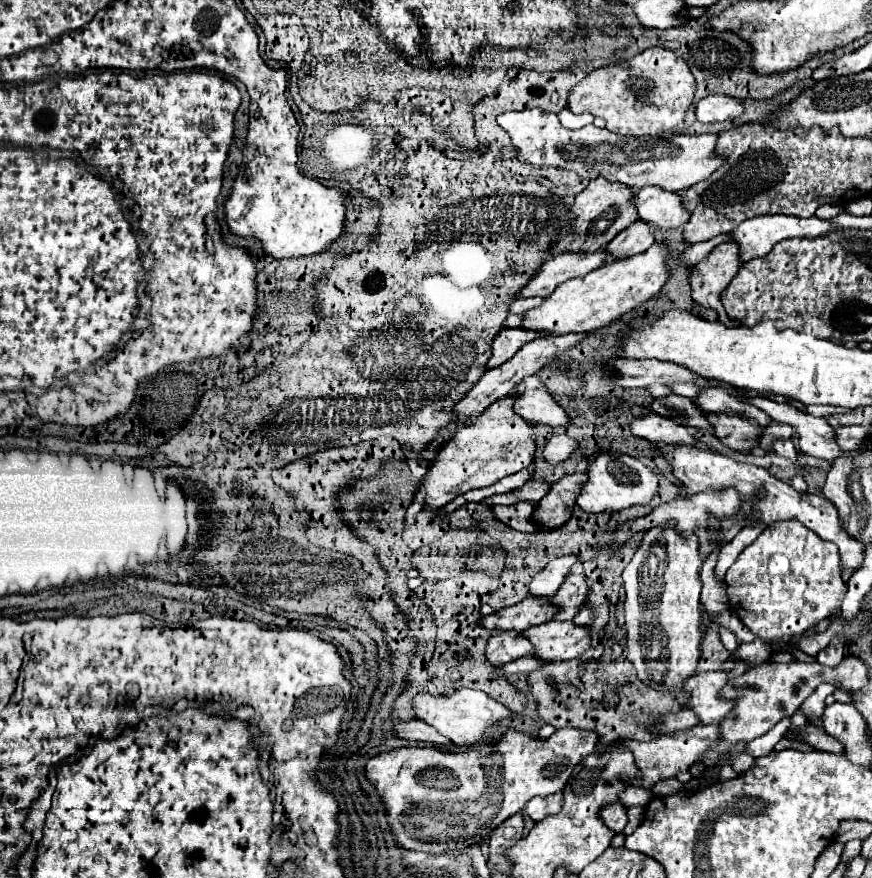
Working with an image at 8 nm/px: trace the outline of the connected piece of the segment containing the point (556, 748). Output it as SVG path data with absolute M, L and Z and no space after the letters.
M573 727L557 729L545 741L507 731L497 745L465 753L441 753L431 747L393 749L371 759L365 773L377 783L397 843L411 851L441 853L489 837L497 825L521 811L531 797L563 791L573 767L589 751L595 751L597 739L595 731Z

